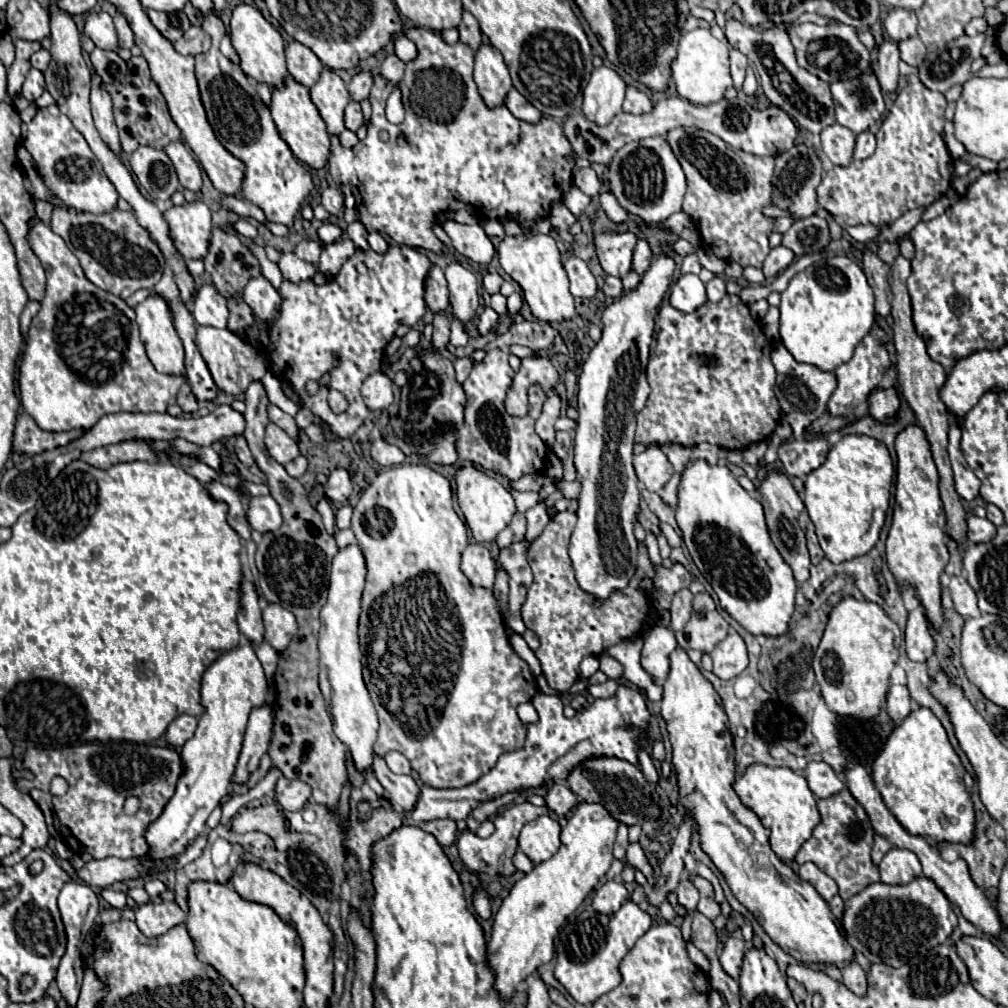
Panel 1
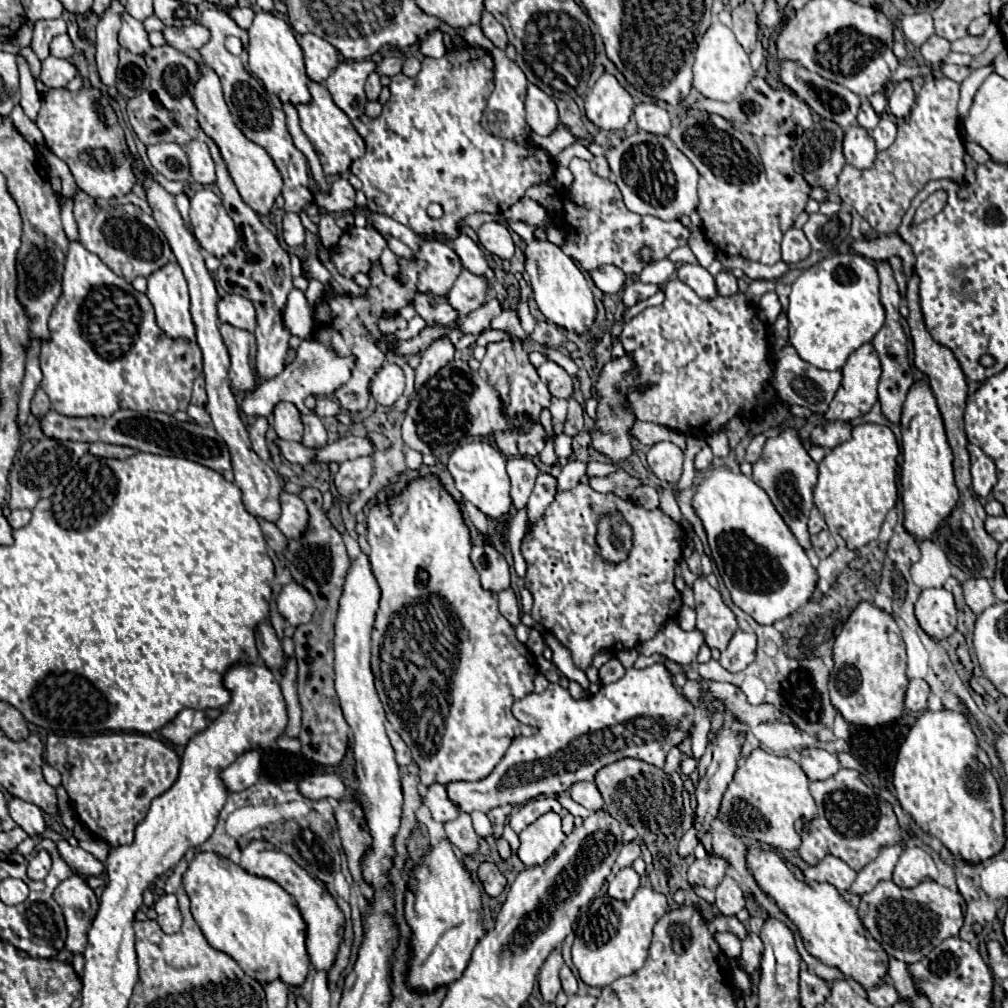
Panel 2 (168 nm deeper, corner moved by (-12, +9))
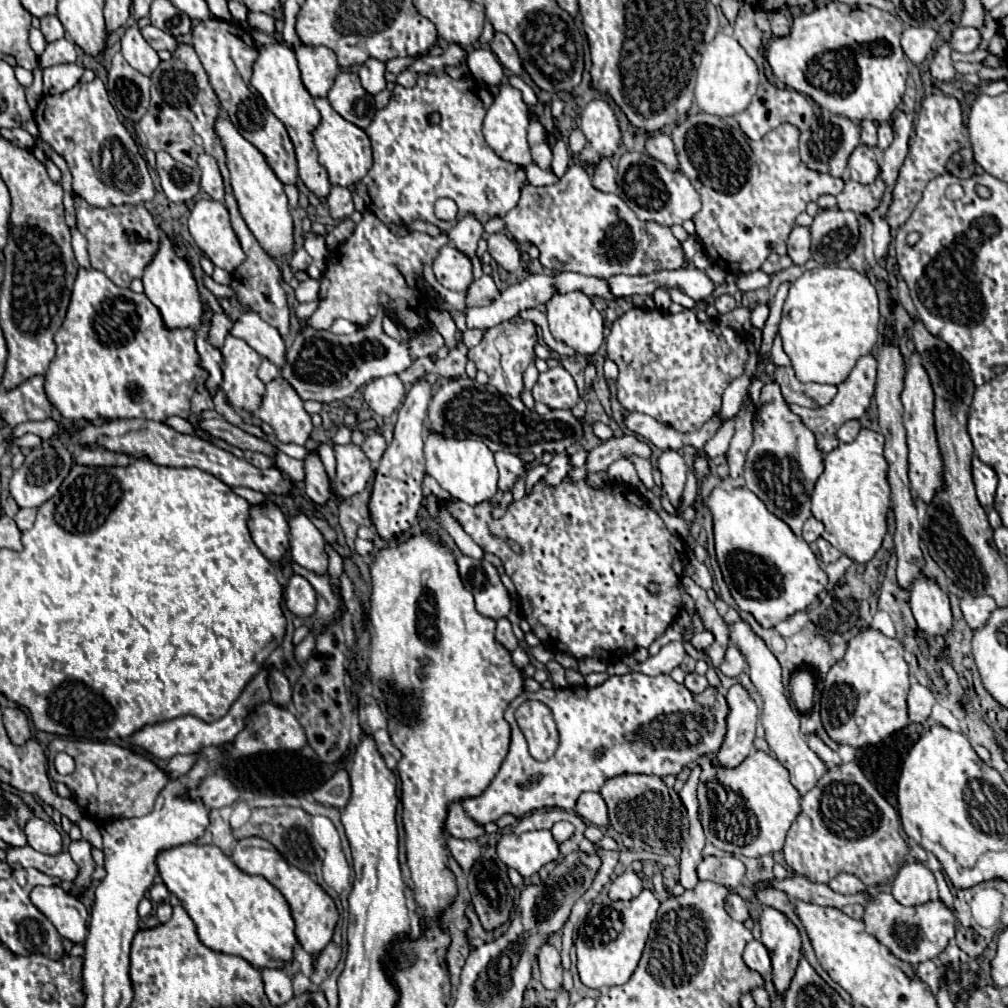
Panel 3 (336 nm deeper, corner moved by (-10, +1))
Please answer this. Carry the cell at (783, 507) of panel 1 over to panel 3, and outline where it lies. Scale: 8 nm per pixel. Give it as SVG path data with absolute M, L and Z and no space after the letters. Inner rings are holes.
M766 382L754 420L754 444L748 450L744 466L746 486L774 516L784 520L796 536L802 536L802 526L812 516L810 494L822 470L822 452L816 448L814 434L788 410L778 384Z

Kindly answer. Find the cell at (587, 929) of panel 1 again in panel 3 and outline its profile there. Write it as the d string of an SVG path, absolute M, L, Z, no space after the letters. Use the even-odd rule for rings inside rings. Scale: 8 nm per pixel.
M642 890L634 900L630 902L612 902L612 904L594 904L584 920L584 924L578 928L578 936L574 940L576 952L578 952L578 974L584 986L588 988L610 988L618 984L626 984L630 976L634 974L644 944L648 940L648 934L652 930L652 922L656 918L656 912L660 908L660 902L650 890Z

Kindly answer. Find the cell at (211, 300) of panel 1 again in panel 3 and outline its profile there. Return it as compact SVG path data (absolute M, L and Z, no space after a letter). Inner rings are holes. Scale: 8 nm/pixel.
M244 312L238 320L232 322L232 336L242 338L248 346L252 346L260 356L268 358L272 364L282 366L286 362L284 356L284 340L276 328L270 328L256 312Z

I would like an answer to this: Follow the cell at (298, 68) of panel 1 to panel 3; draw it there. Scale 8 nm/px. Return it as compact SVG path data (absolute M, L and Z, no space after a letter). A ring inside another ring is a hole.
M298 46L296 58L302 72L302 82L306 90L316 96L326 96L326 92L332 88L336 74L340 72L340 66L336 70L336 54L326 46Z

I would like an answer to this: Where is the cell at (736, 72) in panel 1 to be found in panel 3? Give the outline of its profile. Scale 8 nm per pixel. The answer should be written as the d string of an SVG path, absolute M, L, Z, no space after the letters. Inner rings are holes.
M742 2L740 12L734 20L734 38L738 40L738 44L748 52L748 56L756 58L760 54L760 46L762 46L762 30L756 26L754 22L754 8L746 2Z

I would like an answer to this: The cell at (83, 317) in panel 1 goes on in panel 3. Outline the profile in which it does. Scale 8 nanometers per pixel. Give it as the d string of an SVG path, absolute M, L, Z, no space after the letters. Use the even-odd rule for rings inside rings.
M78 268L72 288L70 306L60 330L54 334L56 358L44 374L44 390L52 406L66 420L98 420L98 418L150 418L166 422L170 416L188 418L190 398L204 380L198 368L198 352L194 352L194 328L166 332L158 308L146 300L146 294L134 294L130 288L116 286L104 272Z

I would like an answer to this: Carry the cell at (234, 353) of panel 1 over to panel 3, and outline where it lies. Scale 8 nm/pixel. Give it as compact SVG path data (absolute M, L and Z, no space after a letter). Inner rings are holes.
M226 336L222 356L224 356L222 390L226 392L228 402L234 406L234 410L246 412L258 410L262 396L266 392L266 386L256 376L262 362L260 354L252 350L244 340Z

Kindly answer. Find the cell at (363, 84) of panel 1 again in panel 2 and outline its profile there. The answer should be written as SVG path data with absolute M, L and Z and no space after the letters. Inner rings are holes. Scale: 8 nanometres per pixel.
M390 56L390 58L382 58L382 60L378 62L376 72L382 74L382 76L396 76L396 74L400 74L402 66L404 66L404 58Z

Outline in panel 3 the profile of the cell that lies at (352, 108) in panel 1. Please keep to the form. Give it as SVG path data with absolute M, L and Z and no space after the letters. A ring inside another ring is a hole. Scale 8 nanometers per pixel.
M368 60L366 64L362 64L360 68L360 80L366 92L370 92L372 96L382 92L386 88L386 80L384 80L384 62L380 60Z

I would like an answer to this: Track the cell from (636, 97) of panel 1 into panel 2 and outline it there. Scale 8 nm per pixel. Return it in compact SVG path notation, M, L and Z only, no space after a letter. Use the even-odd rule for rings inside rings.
M644 102L644 104L636 104L634 106L634 118L638 122L638 128L650 132L650 134L658 134L658 136L666 136L670 132L670 116L664 108L656 106L654 102Z

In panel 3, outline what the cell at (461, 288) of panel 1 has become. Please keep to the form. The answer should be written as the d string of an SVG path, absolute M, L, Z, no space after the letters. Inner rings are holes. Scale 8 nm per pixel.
M474 216L462 218L452 230L448 230L450 242L456 246L456 250L466 254L468 258L476 256L476 248L478 248L476 244L482 234L484 234L484 228L478 220L474 220Z

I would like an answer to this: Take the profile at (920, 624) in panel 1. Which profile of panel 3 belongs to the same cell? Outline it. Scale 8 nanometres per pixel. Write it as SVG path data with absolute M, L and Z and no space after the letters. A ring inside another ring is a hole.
M916 578L910 590L910 608L918 628L926 634L946 636L952 628L952 612L948 594L934 580Z

